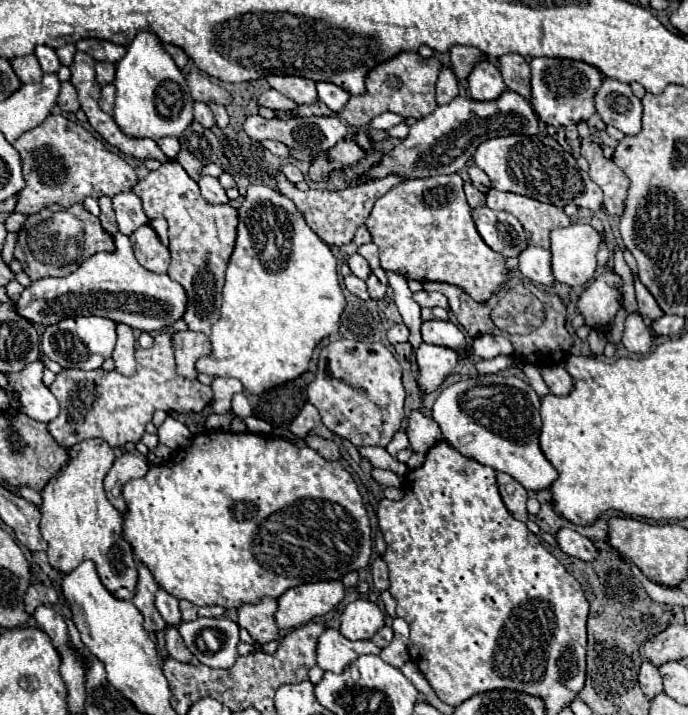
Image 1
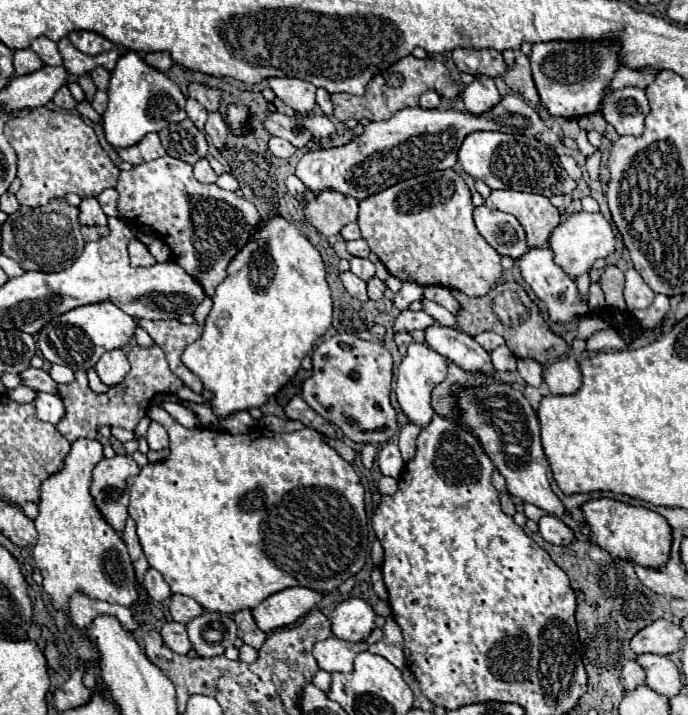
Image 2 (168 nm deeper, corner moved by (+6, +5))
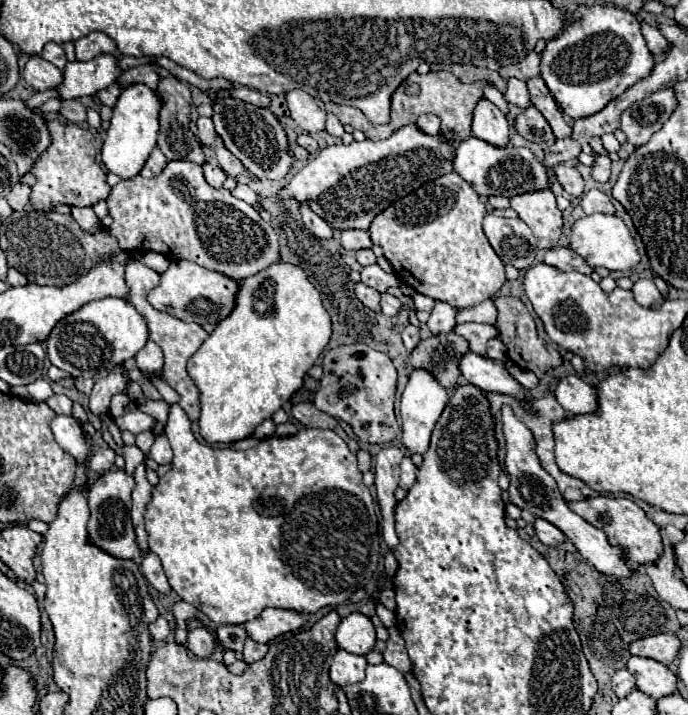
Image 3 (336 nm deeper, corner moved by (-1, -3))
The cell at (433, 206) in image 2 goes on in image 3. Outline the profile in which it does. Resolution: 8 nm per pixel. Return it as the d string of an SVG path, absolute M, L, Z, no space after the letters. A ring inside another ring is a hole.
M449 173L427 185L421 185L417 191L405 195L405 199L389 205L373 219L369 237L373 245L379 245L383 249L383 255L397 271L395 275L413 291L437 301L447 301L453 307L471 307L485 299L491 299L507 281L505 265L491 249L481 227L485 213L485 203L479 199L473 187L457 173Z

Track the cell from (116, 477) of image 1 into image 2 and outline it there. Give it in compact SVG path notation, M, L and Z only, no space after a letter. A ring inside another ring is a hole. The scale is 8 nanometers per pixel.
M114 455L94 467L90 495L104 521L108 521L116 533L124 529L128 517L128 477L138 473L140 467L130 455Z

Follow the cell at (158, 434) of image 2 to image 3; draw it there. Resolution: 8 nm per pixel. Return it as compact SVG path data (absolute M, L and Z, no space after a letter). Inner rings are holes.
M161 433L161 435L155 439L155 443L153 443L151 451L149 451L149 457L151 457L155 463L159 463L159 465L171 463L173 451L171 451L171 445L169 445L165 433Z

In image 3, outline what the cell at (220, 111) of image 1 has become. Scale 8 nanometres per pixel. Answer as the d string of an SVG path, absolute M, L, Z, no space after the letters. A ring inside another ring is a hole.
M217 135L215 137L215 155L217 155L217 161L219 161L219 167L227 173L227 175L231 175L231 177L237 177L239 173L243 173L245 171L245 167L243 167L243 163L223 145L223 139Z

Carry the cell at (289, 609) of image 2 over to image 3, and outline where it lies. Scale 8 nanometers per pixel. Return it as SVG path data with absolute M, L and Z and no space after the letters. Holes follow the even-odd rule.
M265 609L257 619L245 623L247 635L257 643L269 643L275 637L297 631L307 623L307 617L291 609Z

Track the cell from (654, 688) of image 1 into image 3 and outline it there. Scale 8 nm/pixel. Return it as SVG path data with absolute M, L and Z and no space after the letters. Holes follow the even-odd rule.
M621 669L619 673L615 673L615 677L613 677L613 691L617 693L617 697L627 697L635 689L637 689L635 677L627 669Z

